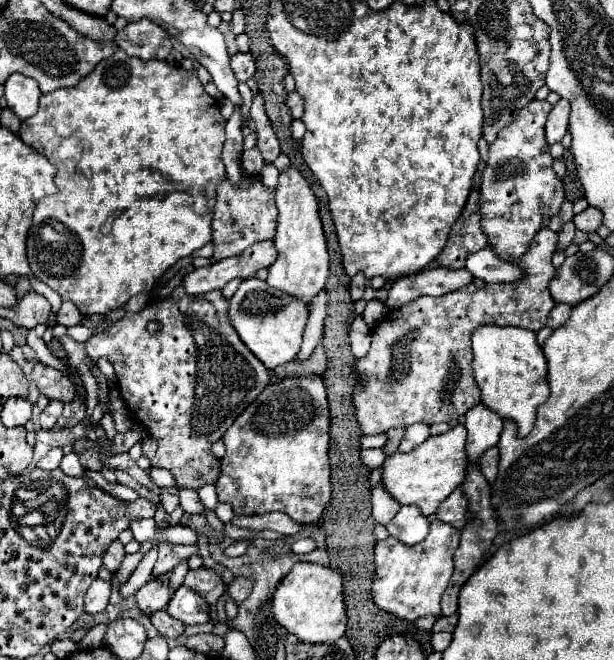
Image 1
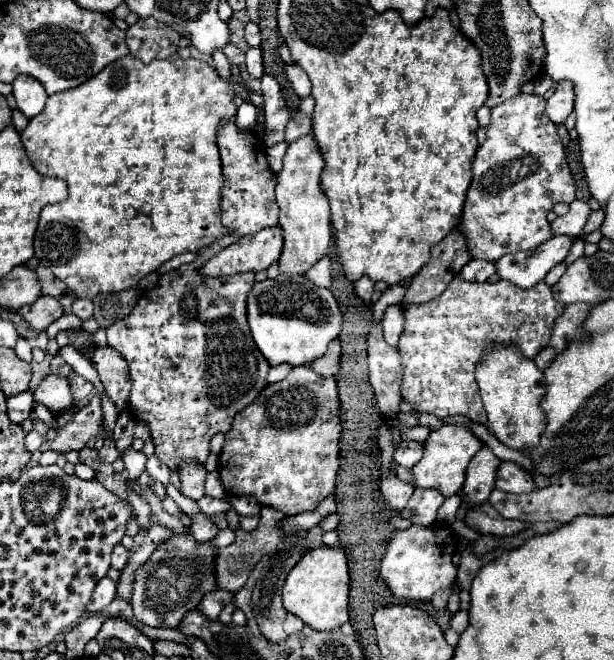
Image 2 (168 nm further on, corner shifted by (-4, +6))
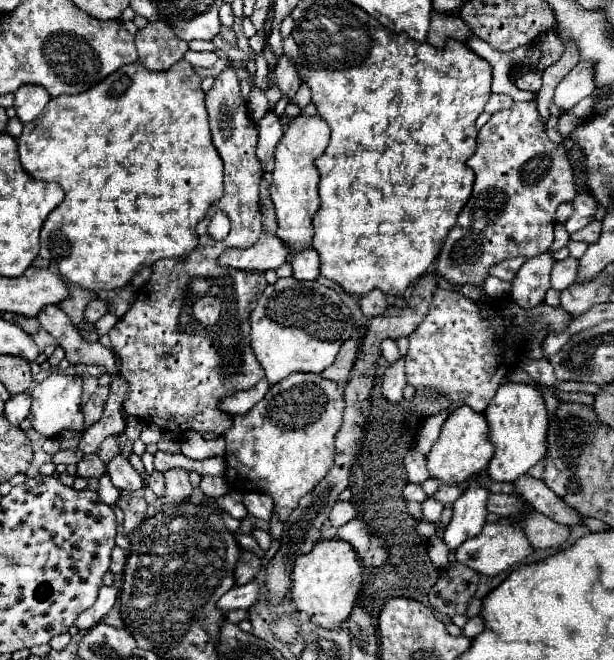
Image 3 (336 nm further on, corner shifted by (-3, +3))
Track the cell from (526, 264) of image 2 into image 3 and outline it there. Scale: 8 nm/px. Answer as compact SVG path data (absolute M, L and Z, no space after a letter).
M544 251L538 257L526 259L526 263L514 275L510 297L526 309L544 301L544 295L550 289L550 271L554 263L556 259L552 251Z

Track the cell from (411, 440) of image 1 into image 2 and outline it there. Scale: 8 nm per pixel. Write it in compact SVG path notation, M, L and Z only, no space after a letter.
M401 442L395 450L393 460L403 468L413 468L423 456L423 444L419 442Z

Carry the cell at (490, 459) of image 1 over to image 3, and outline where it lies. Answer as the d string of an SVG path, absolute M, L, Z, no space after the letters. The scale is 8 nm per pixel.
M522 475L512 485L518 491L518 495L522 495L534 509L538 509L546 517L554 519L556 523L580 525L580 513L574 511L572 507L568 507L542 481L538 481L538 479L530 477L530 475Z

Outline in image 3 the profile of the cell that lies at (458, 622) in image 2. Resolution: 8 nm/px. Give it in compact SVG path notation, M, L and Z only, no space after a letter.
M474 617L474 619L468 619L468 623L464 625L464 629L462 629L462 633L466 635L466 637L476 637L476 635L480 635L482 633L482 629L484 629L484 625L482 625L482 619L480 617Z

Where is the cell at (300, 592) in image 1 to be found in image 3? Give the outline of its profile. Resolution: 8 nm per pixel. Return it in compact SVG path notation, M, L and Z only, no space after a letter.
M340 539L320 541L312 547L310 553L298 557L292 571L292 591L290 597L296 603L298 611L306 613L312 623L334 629L344 623L358 599L358 591L362 585L362 565L356 557L356 551L350 543Z

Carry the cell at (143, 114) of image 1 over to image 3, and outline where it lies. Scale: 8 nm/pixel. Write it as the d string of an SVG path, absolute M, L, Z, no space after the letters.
M184 59L178 61L178 65L172 65L168 71L148 71L140 63L130 63L124 65L122 69L114 71L110 77L94 85L92 89L78 93L78 95L60 95L52 99L40 117L34 123L26 123L22 135L18 137L18 153L20 153L20 163L28 171L30 177L38 181L56 181L64 189L66 197L62 205L58 205L44 221L44 227L40 231L40 257L48 259L50 263L56 265L58 273L64 275L72 285L78 285L80 289L86 291L100 291L100 289L120 289L132 281L132 277L142 271L144 267L150 267L154 261L164 259L164 257L182 257L188 255L196 245L198 245L198 235L196 235L196 225L202 221L208 213L208 209L222 197L222 159L212 145L210 139L210 129L208 129L208 113L204 107L204 91L200 87L200 77L192 69L190 63Z

